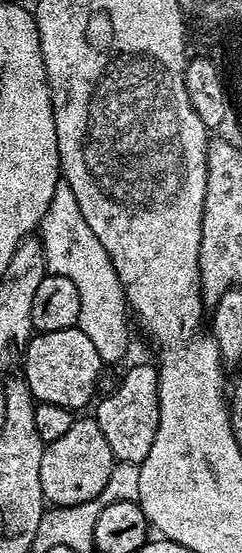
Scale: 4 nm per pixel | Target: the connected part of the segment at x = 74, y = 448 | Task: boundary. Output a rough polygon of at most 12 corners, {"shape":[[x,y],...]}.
{"shape":[[94,417],[46,444],[44,500],[93,501],[117,460]]}

